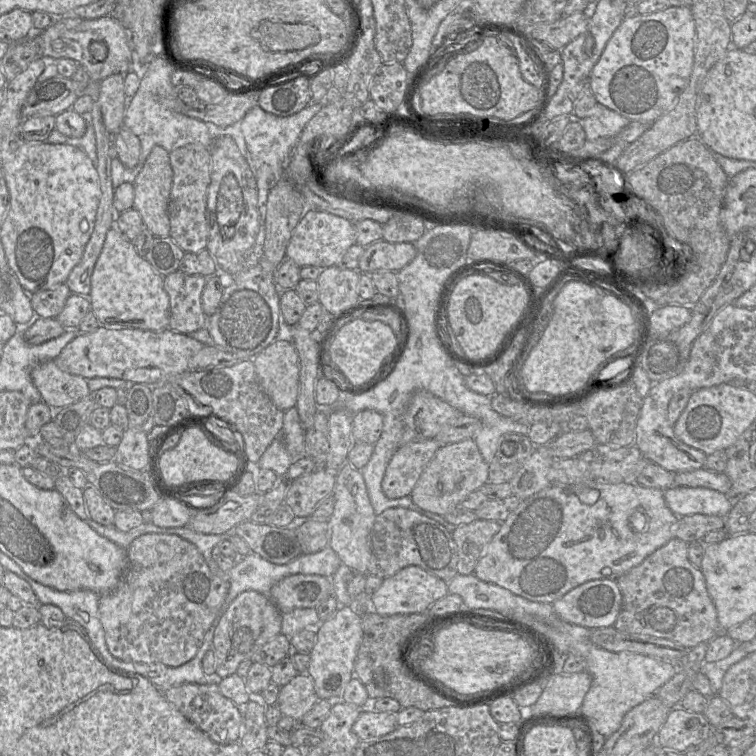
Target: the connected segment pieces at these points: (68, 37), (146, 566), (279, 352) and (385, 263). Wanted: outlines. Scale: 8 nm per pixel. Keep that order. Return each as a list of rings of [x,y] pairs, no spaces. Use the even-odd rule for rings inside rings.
[[[112,16],[98,19],[80,17],[55,17],[54,22],[42,32],[36,32],[36,41],[41,47],[42,57],[46,60],[70,58],[83,66],[92,81],[102,81],[114,74],[126,74],[133,69],[133,54],[130,48],[129,35],[124,26]]]
[[[143,534],[126,550],[127,570],[111,592],[100,595],[99,619],[109,652],[125,662],[162,663],[178,667],[195,657],[222,607],[230,582],[212,574],[203,555],[191,542],[172,534]]]
[[[275,340],[253,358],[258,383],[274,405],[283,410],[296,406],[299,392],[299,356],[291,341]]]
[[[381,239],[364,248],[358,263],[360,273],[376,270],[398,272],[416,256],[416,248],[411,242],[391,243]]]

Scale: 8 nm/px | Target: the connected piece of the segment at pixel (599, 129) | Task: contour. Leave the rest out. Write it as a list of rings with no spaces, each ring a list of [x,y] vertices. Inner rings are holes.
[[[597,102],[588,111],[587,116],[581,119],[581,124],[587,139],[597,139],[617,134],[629,121],[623,115]]]

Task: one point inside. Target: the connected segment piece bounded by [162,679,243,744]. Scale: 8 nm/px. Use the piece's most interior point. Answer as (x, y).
(204, 705)

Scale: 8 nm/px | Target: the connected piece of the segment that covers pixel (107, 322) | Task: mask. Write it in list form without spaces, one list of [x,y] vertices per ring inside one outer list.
[[[115,226],[107,232],[92,273],[89,294],[91,310],[100,325],[107,329],[170,329],[170,299],[164,289],[164,277],[145,258],[138,255],[132,242]]]

